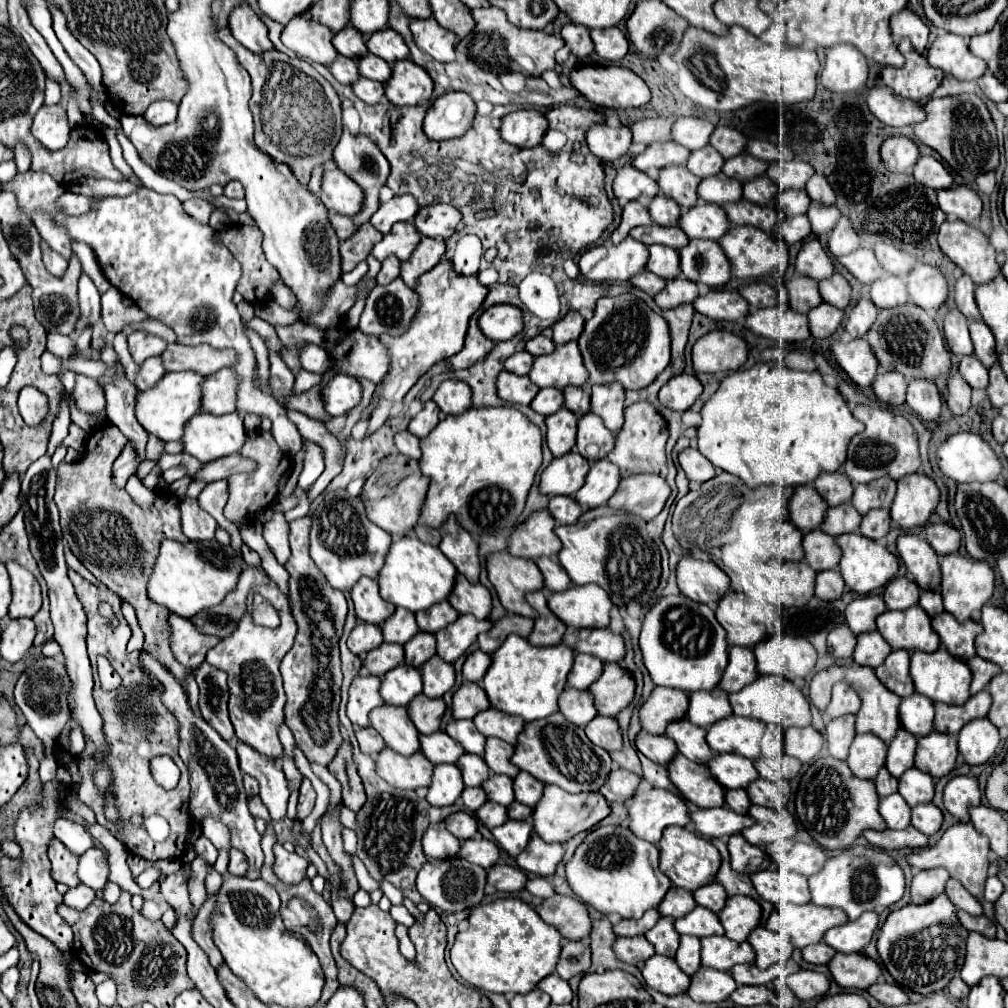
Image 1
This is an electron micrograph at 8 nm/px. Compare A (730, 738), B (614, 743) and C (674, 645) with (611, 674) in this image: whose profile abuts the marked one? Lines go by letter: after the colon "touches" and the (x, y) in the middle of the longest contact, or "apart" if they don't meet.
A: apart
B: touches (606, 716)
C: apart

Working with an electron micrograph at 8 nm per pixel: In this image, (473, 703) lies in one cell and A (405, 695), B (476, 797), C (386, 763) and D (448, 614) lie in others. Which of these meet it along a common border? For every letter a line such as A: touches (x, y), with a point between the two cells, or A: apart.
A: apart
B: apart
C: apart
D: apart

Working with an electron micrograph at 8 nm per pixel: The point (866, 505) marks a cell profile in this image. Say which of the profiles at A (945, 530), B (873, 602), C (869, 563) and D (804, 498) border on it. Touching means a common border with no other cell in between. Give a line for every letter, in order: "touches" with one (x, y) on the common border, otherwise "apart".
A: apart
B: apart
C: apart
D: apart

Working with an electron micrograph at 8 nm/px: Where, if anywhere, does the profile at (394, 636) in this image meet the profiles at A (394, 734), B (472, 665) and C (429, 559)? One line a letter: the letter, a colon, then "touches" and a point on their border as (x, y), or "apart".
A: apart
B: apart
C: touches (406, 608)

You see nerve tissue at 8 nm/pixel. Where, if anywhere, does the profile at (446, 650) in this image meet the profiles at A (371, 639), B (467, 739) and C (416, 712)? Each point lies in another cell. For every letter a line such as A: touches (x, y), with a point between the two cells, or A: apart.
A: apart
B: apart
C: apart

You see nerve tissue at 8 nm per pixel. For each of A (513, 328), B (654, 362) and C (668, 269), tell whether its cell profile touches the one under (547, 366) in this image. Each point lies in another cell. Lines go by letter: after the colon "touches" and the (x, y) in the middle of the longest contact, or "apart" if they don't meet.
A: apart
B: touches (583, 362)
C: apart

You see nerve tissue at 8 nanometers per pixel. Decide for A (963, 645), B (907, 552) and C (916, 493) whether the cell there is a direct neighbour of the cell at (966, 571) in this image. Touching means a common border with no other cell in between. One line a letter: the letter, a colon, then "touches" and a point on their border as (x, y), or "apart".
A: touches (956, 617)
B: touches (939, 573)
C: apart

